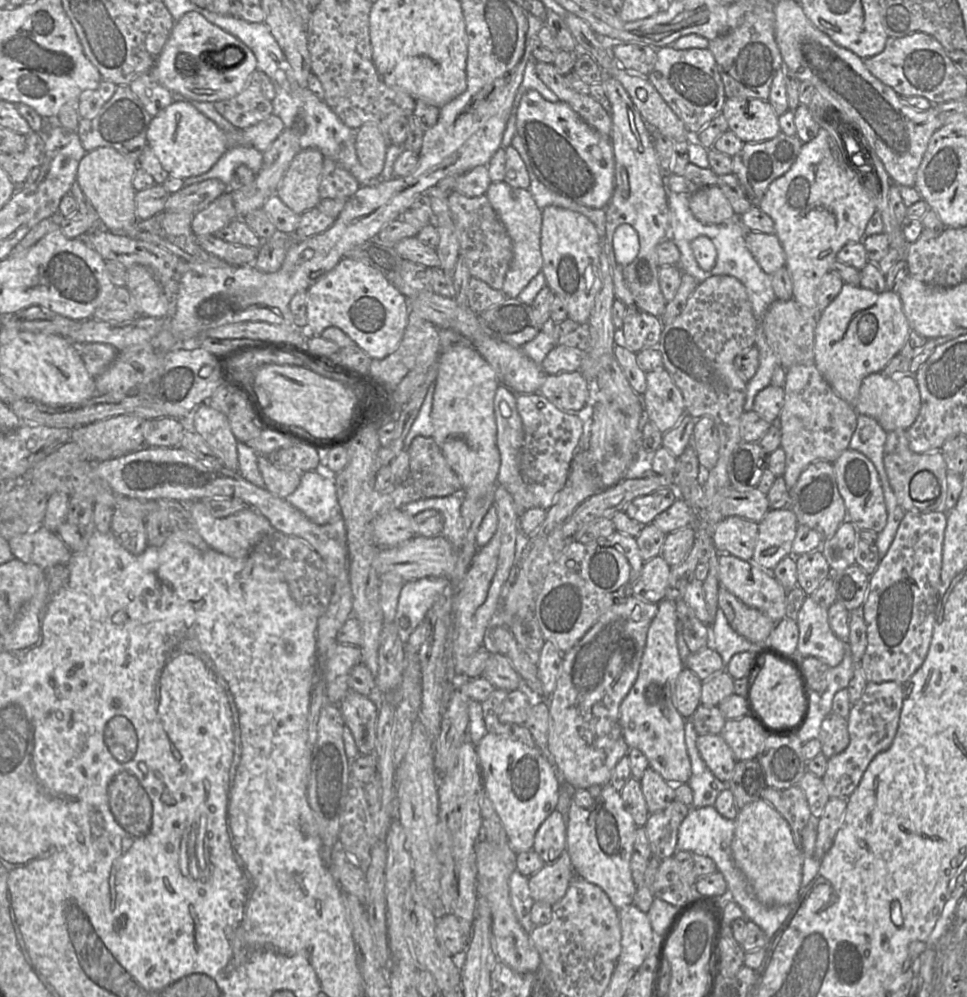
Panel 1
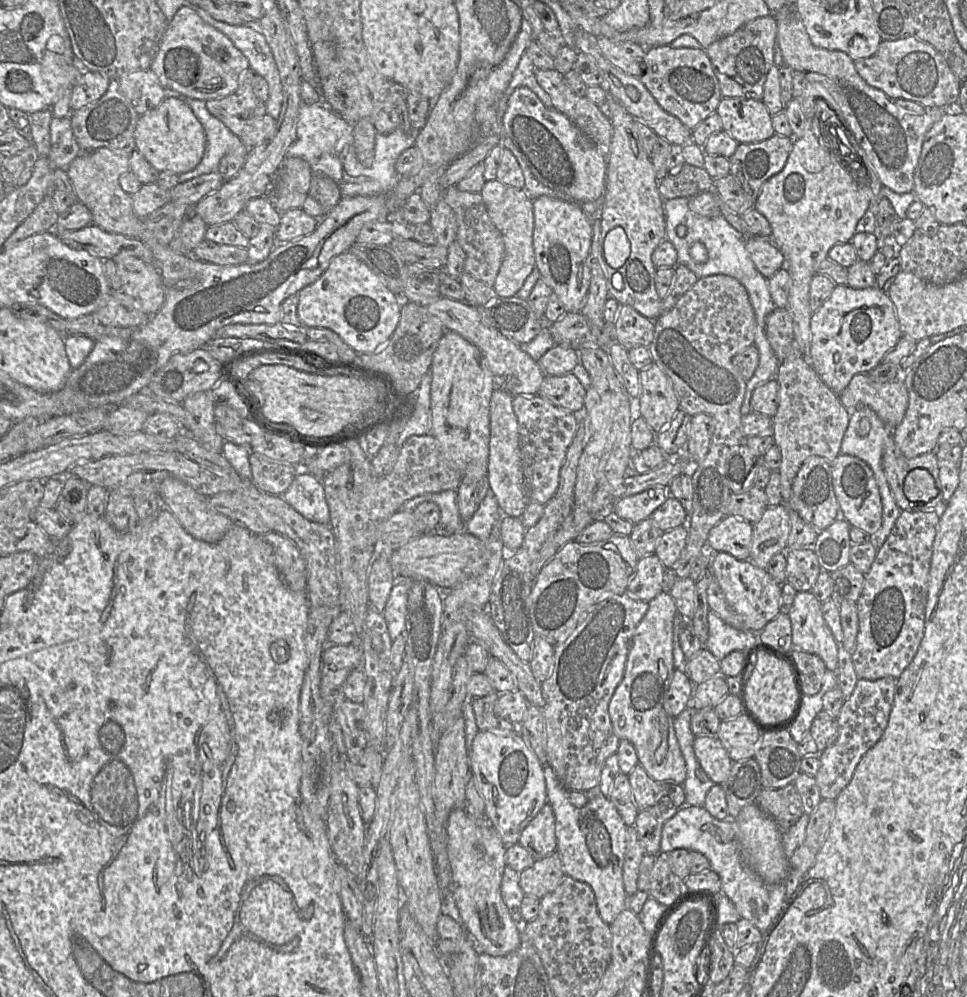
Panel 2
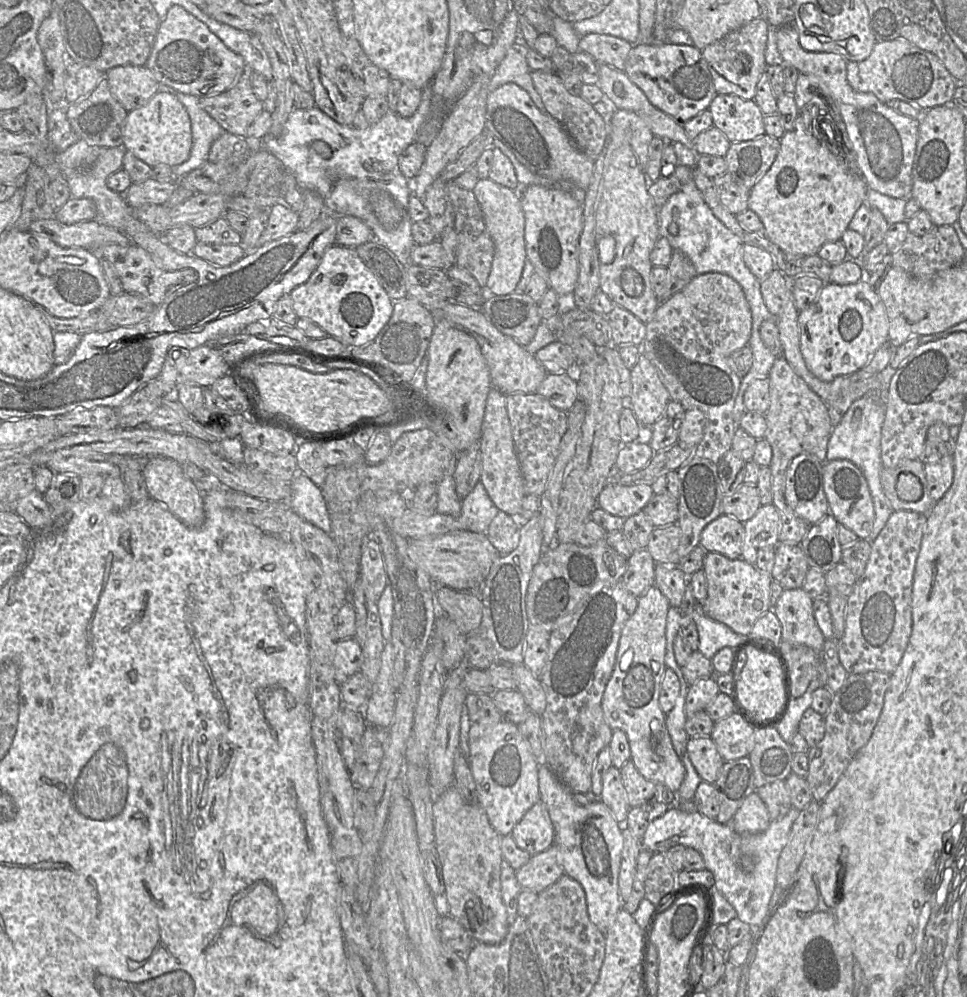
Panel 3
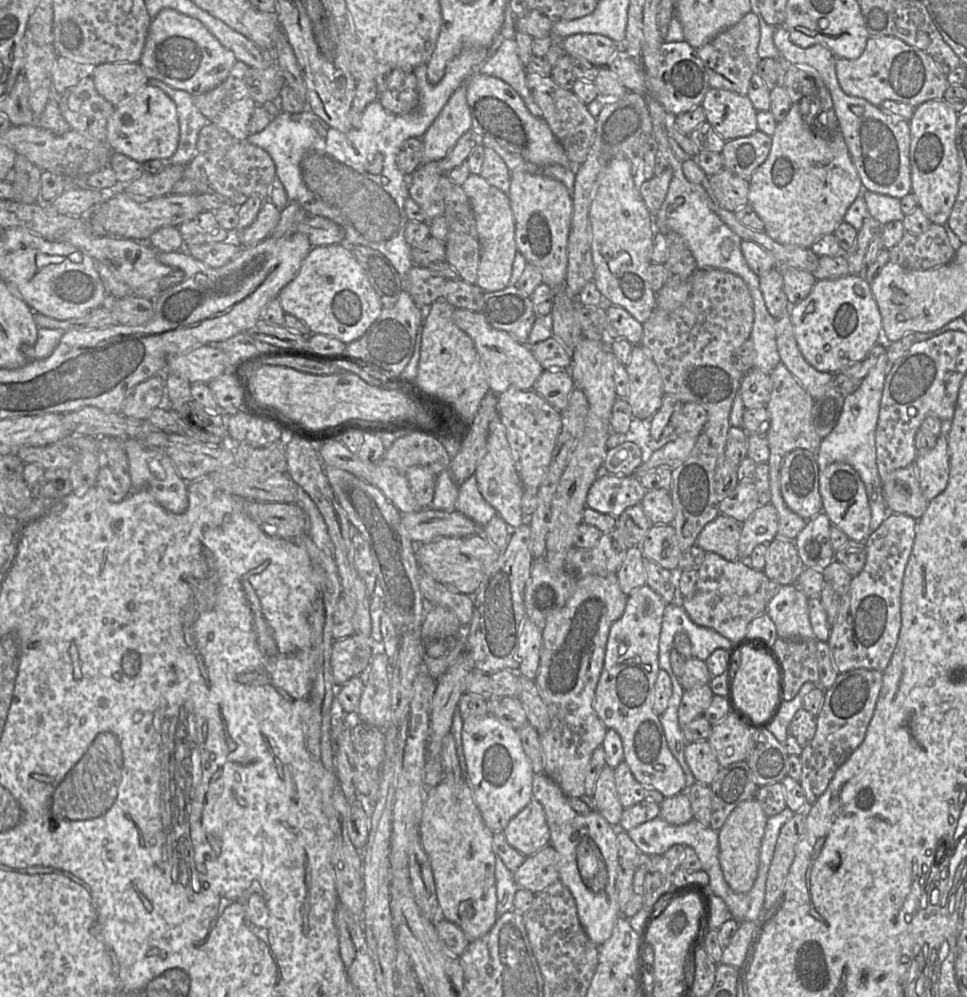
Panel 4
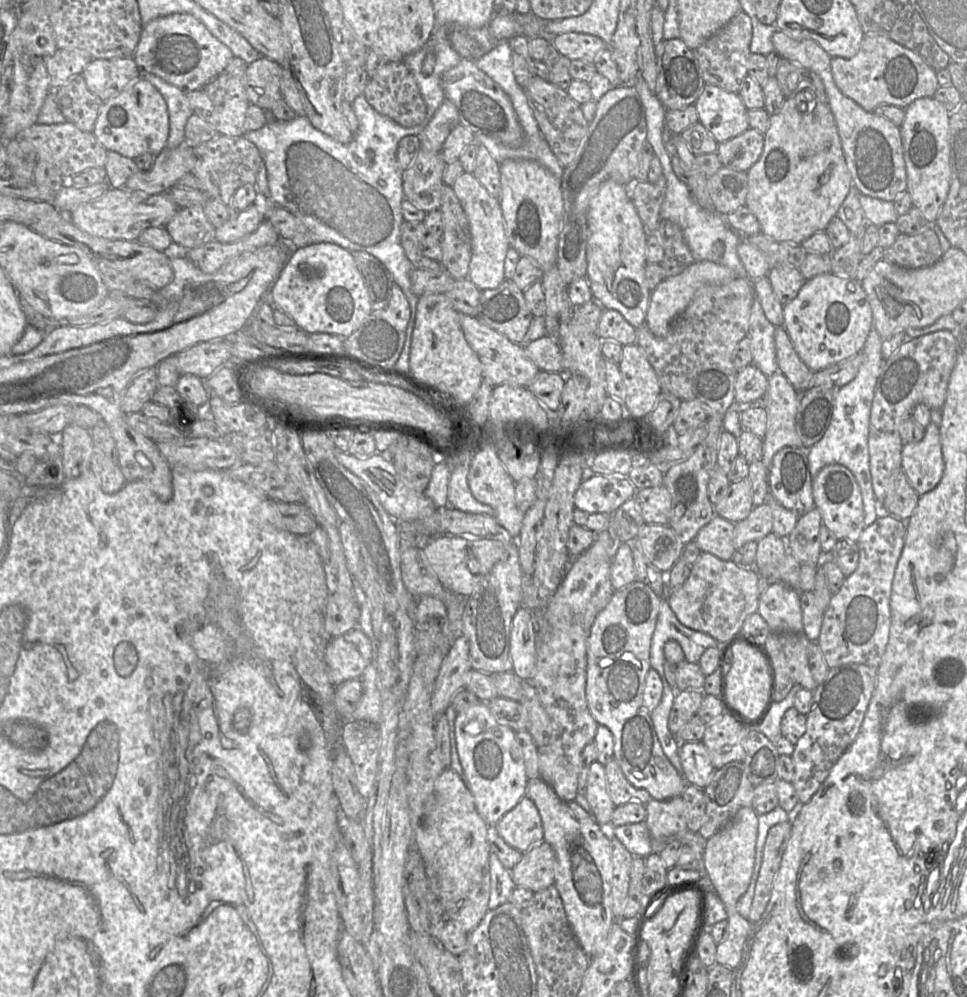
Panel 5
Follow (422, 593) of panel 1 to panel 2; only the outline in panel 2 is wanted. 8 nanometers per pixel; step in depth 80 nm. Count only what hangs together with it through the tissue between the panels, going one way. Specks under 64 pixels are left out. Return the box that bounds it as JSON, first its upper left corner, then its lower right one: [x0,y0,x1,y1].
[382,581,408,642]

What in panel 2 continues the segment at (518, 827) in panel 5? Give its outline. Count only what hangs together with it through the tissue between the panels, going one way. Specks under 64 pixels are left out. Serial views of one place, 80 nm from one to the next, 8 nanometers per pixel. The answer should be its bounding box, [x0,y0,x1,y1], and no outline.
[518,803,556,861]

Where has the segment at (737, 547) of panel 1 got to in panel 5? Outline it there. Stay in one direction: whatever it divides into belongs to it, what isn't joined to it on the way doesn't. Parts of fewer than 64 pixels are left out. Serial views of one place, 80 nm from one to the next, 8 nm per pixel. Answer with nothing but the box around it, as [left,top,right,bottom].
[694,515,737,561]

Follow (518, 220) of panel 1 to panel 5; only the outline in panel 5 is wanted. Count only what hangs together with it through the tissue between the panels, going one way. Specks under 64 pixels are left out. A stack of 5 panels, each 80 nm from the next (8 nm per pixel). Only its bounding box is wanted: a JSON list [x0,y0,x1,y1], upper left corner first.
[451,171,510,290]

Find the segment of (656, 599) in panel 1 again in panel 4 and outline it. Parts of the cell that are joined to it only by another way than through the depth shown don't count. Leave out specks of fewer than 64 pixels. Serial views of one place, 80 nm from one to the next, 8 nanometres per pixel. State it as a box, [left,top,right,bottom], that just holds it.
[616,546,646,595]

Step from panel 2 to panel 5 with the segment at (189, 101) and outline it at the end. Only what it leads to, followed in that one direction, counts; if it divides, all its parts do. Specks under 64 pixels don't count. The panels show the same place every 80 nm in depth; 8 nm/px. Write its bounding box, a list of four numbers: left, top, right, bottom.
[140,71,193,148]

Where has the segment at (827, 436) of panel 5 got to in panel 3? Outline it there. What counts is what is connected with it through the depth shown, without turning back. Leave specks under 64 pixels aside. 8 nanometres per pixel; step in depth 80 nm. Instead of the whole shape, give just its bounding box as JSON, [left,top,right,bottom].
[827,369,894,543]

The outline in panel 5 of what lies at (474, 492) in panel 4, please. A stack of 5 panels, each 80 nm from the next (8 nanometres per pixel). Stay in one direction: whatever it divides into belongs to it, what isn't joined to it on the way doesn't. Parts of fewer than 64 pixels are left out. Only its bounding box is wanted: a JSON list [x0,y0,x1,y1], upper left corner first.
[448,466,494,516]

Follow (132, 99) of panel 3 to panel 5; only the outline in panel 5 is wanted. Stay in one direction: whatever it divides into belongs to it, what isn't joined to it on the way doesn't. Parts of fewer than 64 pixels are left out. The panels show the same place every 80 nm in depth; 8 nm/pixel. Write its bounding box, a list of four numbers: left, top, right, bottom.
[81,57,140,101]

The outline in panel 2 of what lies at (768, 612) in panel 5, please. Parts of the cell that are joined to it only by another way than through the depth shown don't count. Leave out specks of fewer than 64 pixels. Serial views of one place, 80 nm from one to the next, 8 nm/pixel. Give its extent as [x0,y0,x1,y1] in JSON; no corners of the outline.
[787,592,839,671]

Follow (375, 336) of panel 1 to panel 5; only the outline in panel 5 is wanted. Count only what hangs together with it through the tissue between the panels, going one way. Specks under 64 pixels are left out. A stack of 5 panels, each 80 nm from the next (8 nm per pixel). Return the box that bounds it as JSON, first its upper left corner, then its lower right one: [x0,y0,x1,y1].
[268,242,371,339]

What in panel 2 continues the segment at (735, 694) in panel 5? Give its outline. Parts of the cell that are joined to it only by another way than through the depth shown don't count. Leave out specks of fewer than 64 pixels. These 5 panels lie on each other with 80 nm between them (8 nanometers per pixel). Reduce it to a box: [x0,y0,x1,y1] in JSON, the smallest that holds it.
[745,653,798,725]

